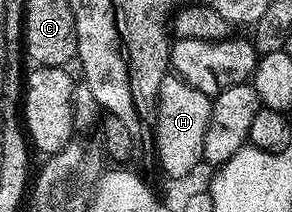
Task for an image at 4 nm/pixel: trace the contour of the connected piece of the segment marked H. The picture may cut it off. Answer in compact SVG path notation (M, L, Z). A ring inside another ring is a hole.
M165 75L162 79L162 87L158 91L156 100L156 157L160 160L160 169L168 177L180 181L188 177L196 169L196 164L204 161L204 140L206 139L206 127L210 123L213 98L207 97L202 91L190 87L181 77Z

